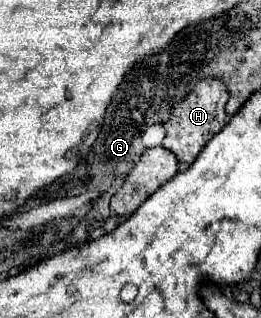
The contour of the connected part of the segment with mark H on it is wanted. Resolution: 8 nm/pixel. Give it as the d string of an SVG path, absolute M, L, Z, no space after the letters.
M212 77L202 79L186 99L182 99L180 103L174 103L170 119L164 123L166 137L162 141L162 147L172 151L178 157L178 161L192 165L196 161L198 153L202 151L202 147L208 143L208 139L212 139L216 135L216 131L220 131L220 127L224 127L226 101L228 101L228 91L222 81L212 79Z

